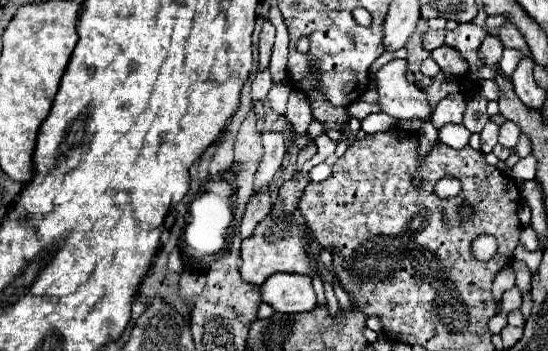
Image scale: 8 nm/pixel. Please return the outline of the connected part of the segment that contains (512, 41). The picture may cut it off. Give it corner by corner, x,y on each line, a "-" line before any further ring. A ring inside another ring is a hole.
507,20
503,26
499,26
499,40
503,42
505,48
517,48
523,55
531,54
530,49
527,48
527,42
523,40
523,36
515,28
515,24
511,24
511,20

